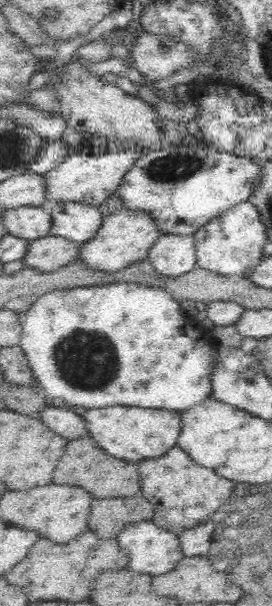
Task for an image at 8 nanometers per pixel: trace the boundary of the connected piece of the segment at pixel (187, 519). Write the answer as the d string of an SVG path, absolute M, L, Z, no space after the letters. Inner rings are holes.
M176 445L158 458L147 458L138 462L142 472L144 490L142 496L148 498L155 506L154 522L174 534L195 527L197 524L210 521L210 517L232 494L236 486L228 478L218 476L214 470L204 468L181 447Z

